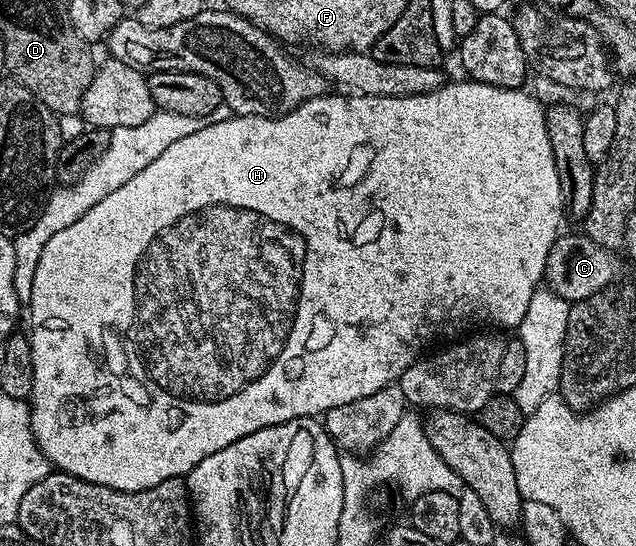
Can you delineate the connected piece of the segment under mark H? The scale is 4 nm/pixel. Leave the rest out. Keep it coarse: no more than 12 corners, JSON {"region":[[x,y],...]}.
{"region":[[546,107],[175,140],[31,284],[37,446],[123,492],[517,328]]}

